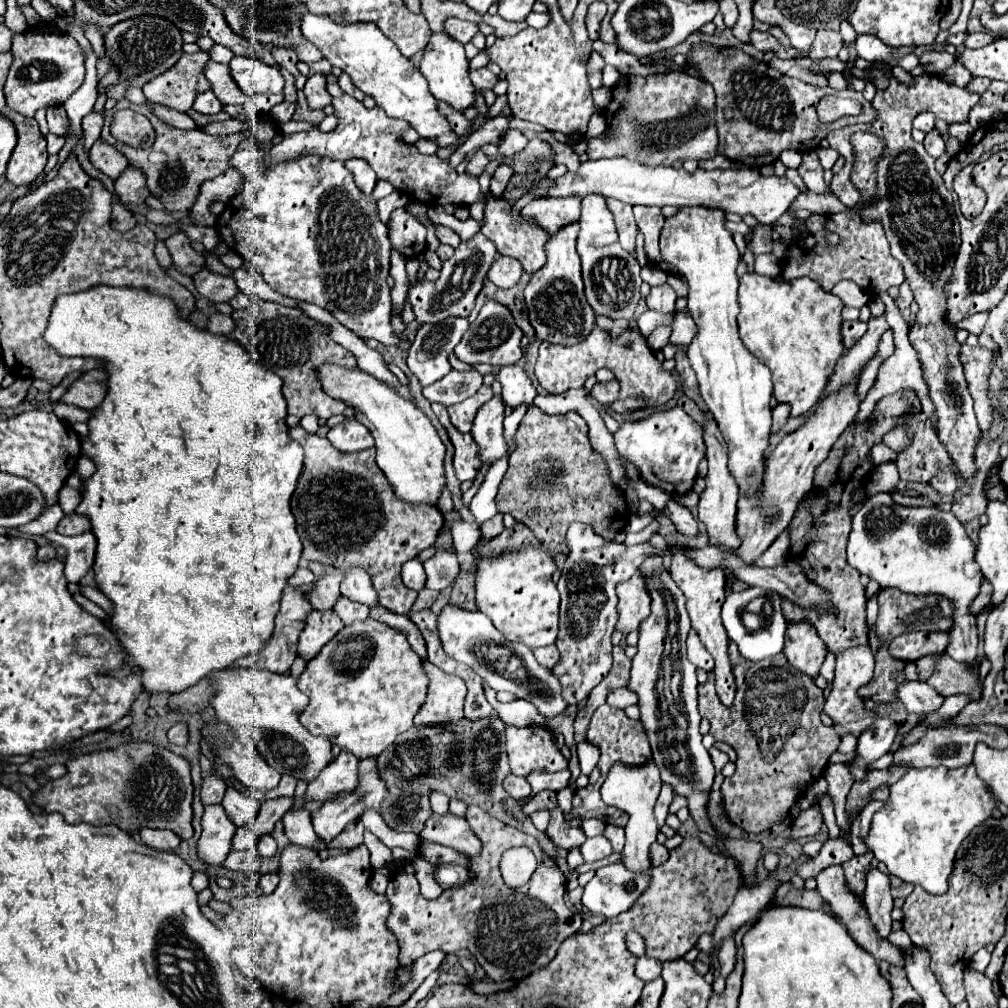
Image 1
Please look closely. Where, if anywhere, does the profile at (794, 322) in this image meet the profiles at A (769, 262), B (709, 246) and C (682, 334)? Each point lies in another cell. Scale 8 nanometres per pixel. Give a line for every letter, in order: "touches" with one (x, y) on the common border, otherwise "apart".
A: touches (766, 275)
B: touches (744, 343)
C: apart

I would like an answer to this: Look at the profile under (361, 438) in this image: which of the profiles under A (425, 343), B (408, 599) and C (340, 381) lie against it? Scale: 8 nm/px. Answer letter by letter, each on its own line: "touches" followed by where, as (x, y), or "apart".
A: apart
B: touches (344, 451)
C: touches (367, 429)

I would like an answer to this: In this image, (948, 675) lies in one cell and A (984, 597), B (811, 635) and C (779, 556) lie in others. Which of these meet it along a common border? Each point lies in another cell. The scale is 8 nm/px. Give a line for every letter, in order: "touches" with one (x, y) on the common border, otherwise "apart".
A: apart
B: apart
C: apart

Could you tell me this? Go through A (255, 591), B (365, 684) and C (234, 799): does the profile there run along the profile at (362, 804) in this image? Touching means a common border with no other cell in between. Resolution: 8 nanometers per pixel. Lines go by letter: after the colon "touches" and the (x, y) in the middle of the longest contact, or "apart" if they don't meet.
A: apart
B: touches (367, 755)
C: apart

